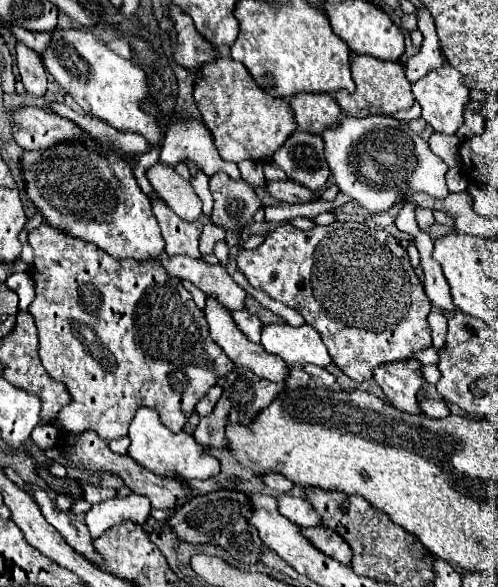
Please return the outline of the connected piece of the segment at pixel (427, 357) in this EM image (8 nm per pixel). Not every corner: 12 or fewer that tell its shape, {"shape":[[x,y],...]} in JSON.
{"shape":[[428,347],[424,351],[414,353],[424,365],[438,363],[438,349]]}

